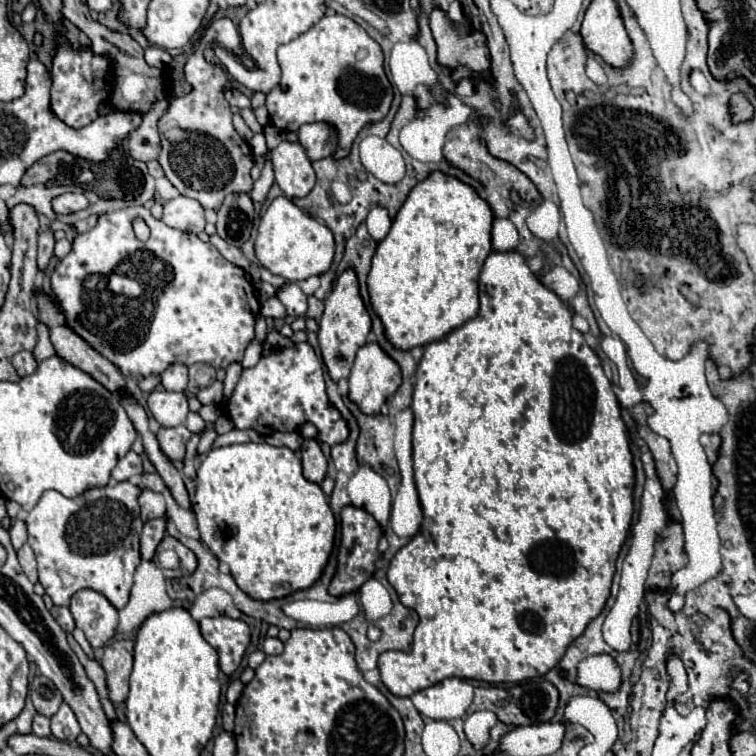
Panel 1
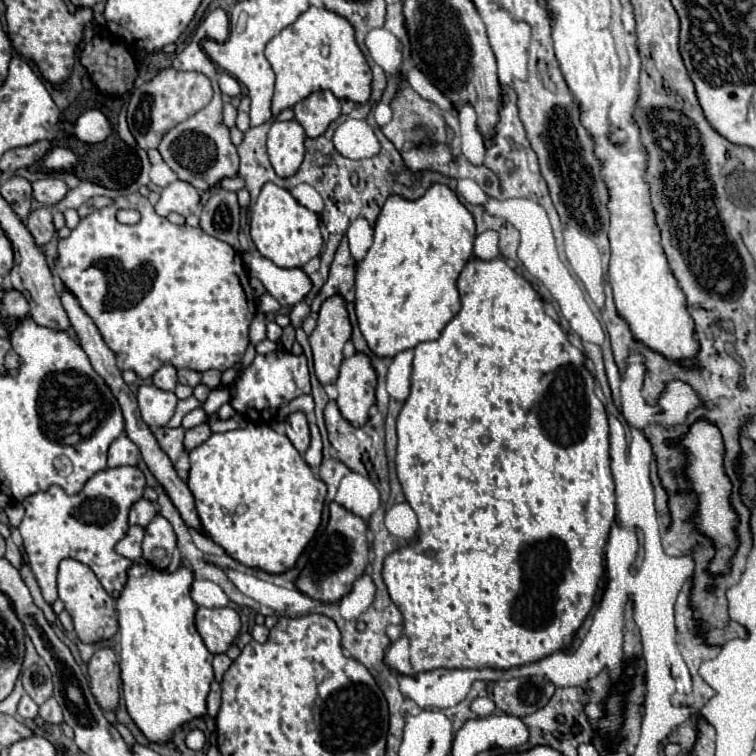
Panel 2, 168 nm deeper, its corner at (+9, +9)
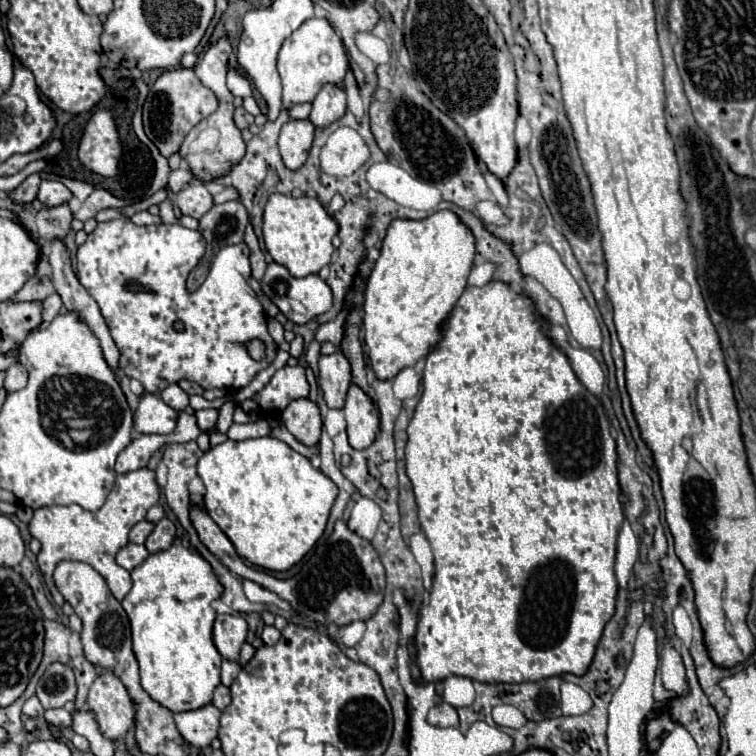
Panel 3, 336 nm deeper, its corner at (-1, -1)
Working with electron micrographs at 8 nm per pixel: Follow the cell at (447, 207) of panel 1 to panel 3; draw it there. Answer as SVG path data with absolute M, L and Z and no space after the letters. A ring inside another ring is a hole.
M439 210L423 220L393 220L381 246L381 256L365 288L365 350L379 380L391 380L399 370L415 366L443 338L443 322L467 286L475 258L475 236L451 210Z

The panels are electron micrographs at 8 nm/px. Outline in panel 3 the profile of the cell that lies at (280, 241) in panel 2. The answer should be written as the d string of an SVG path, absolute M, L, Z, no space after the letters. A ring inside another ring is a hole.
M271 194L265 216L263 216L262 234L265 248L271 258L285 266L295 278L303 278L309 274L317 274L323 266L331 262L333 244L331 238L337 234L339 226L333 216L323 208L323 204L313 196L285 196L285 194Z

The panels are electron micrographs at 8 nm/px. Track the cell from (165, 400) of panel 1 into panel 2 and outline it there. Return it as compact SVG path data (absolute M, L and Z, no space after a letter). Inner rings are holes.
M141 384L137 390L137 402L141 418L147 426L167 426L175 412L177 396L173 392L159 390L157 386Z

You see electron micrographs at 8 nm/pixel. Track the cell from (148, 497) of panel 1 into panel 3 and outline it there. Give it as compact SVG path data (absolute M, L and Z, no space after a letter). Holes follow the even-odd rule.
M141 520L139 524L133 526L133 530L129 532L129 542L135 542L135 544L143 544L147 540L147 536L151 534L151 530L155 528L153 522L149 520Z

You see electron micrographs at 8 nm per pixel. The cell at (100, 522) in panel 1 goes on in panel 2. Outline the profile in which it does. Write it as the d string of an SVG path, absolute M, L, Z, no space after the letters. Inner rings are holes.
M117 466L97 472L79 494L69 496L63 488L51 486L23 500L25 518L19 524L29 568L35 574L45 602L57 600L57 566L63 558L75 558L87 564L107 594L117 598L127 580L131 560L115 554L115 544L127 534L129 508L143 496L145 474L137 466Z

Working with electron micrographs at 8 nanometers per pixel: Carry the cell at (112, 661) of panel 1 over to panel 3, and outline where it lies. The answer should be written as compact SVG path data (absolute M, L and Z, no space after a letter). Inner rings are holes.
M111 670L97 676L93 682L89 688L87 706L95 712L101 732L111 740L123 738L135 724L135 708L127 688Z

